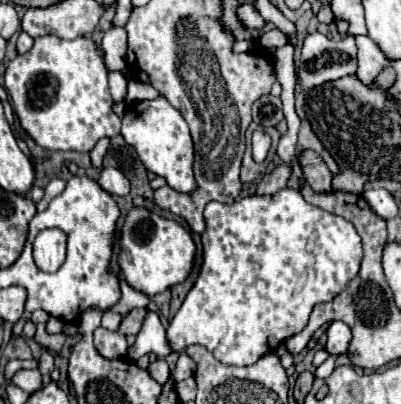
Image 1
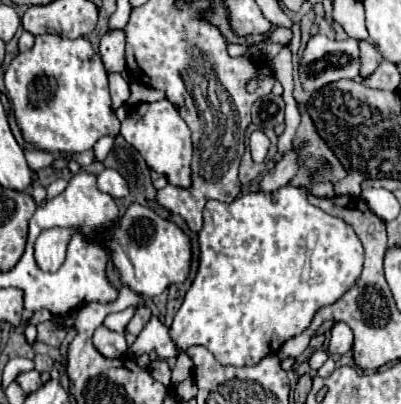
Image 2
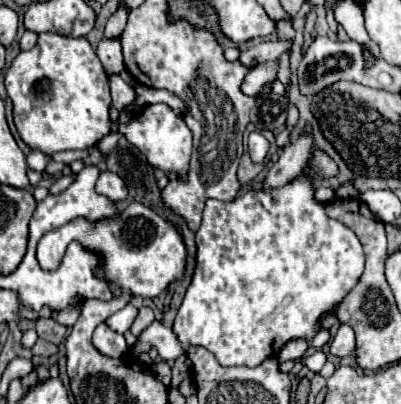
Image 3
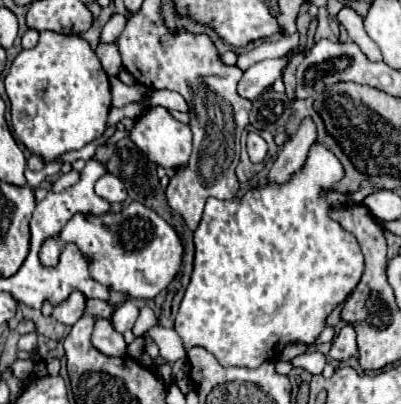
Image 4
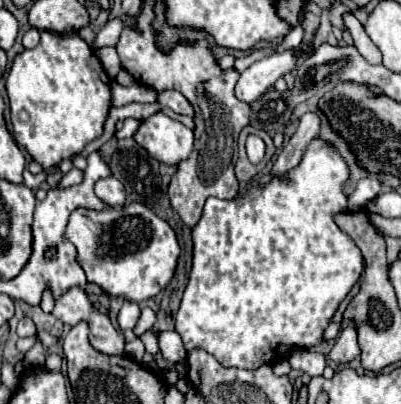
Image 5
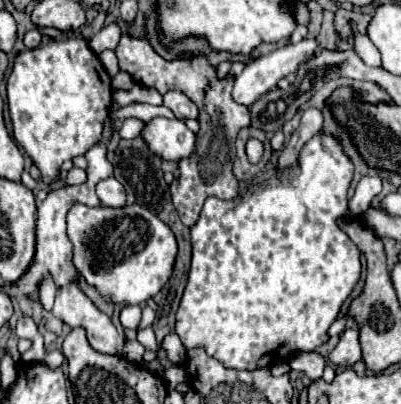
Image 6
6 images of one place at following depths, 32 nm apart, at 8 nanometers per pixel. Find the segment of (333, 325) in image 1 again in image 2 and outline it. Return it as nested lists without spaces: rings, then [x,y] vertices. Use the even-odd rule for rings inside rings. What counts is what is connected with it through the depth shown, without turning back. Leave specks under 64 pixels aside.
[[[336,322],[330,330],[330,342],[328,342],[328,352],[332,356],[342,356],[348,354],[352,348],[352,330],[344,322]]]

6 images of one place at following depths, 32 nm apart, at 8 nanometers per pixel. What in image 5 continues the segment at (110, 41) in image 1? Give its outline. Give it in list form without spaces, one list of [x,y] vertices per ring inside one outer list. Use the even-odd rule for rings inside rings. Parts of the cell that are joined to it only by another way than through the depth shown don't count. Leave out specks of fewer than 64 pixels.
[[[104,46],[104,48],[98,48],[96,50],[96,56],[98,56],[98,60],[102,62],[102,66],[104,66],[104,70],[108,72],[108,76],[110,78],[114,78],[118,72],[120,72],[120,56],[118,56],[118,52],[116,52],[116,48],[114,46]]]

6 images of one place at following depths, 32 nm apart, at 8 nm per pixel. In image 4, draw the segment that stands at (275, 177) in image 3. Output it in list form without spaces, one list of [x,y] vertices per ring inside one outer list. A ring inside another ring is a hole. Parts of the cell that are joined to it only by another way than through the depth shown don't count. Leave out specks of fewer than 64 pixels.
[[[306,118],[292,140],[288,140],[278,154],[278,160],[272,164],[268,172],[268,182],[286,184],[298,170],[302,170],[310,146],[316,142],[316,126],[310,118]]]

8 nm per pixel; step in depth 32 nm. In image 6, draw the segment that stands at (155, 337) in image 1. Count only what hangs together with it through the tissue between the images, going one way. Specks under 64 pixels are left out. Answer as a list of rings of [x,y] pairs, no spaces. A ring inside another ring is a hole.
[[[166,334],[162,340],[162,350],[166,352],[166,358],[172,364],[180,364],[186,360],[186,348],[182,346],[178,334]]]

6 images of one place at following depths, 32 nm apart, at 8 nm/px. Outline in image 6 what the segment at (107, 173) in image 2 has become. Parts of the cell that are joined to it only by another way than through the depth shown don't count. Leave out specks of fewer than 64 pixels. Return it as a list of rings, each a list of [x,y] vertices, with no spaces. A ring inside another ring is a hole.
[[[112,176],[96,184],[96,194],[104,206],[124,206],[126,204],[124,186]]]

